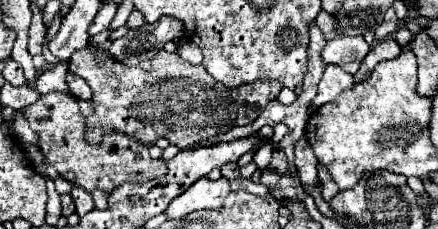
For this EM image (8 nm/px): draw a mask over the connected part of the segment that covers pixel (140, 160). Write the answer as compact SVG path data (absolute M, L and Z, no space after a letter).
M50 92L40 96L38 102L26 106L22 110L28 126L38 136L38 146L48 158L48 162L58 170L62 178L72 182L74 186L84 188L86 192L102 190L112 192L118 184L124 182L146 182L158 176L166 176L168 168L164 160L154 160L148 152L148 146L130 140L130 136L122 136L118 132L106 132L98 144L90 144L86 140L84 114L78 108L78 102L62 92Z

